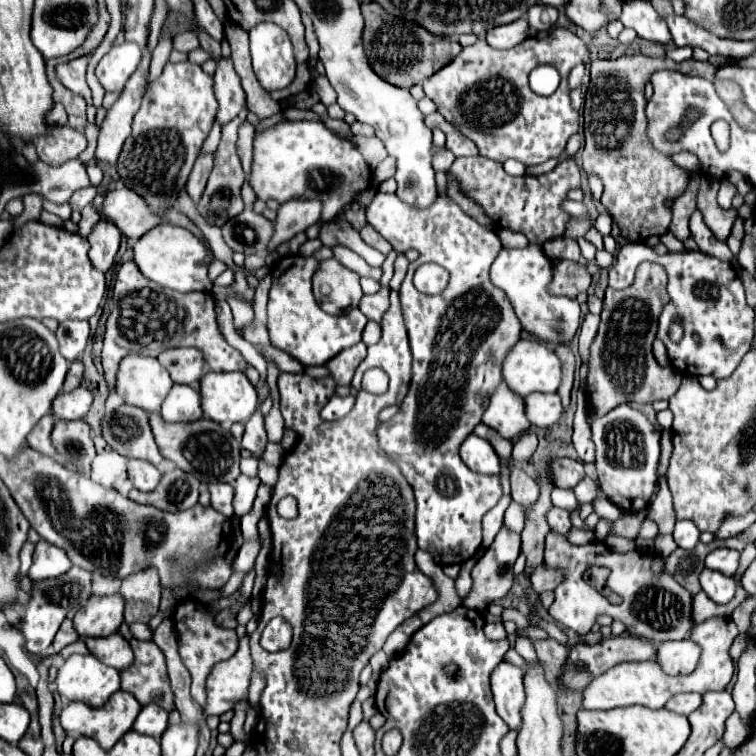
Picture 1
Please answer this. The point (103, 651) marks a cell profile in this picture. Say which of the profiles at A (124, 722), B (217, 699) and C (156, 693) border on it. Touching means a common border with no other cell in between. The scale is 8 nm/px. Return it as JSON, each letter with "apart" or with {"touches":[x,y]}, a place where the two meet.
{"A":"apart","B":"apart","C":{"touches":[133,657]}}

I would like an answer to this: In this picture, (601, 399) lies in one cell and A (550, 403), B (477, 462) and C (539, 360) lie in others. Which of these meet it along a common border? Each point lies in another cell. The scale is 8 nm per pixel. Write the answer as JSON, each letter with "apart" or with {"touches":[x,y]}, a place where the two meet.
{"A":"apart","B":"apart","C":"apart"}

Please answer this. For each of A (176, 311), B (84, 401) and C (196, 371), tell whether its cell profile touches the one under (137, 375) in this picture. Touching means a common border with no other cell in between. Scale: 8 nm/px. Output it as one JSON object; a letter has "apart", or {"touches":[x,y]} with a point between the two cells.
{"A":{"touches":[122,358]},"B":"apart","C":{"touches":[165,369]}}

